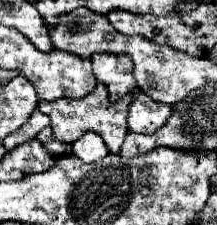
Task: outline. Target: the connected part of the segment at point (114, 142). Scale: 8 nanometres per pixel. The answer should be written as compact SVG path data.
M97 83L97 87L89 95L85 95L83 99L57 99L57 101L51 101L51 103L41 101L41 111L47 113L47 117L51 119L53 137L57 141L73 143L85 131L95 131L95 133L99 133L103 137L103 141L107 143L111 153L119 153L121 143L123 143L123 139L127 135L127 105L129 103L131 103L131 95L125 95L117 103L109 103L105 85Z

